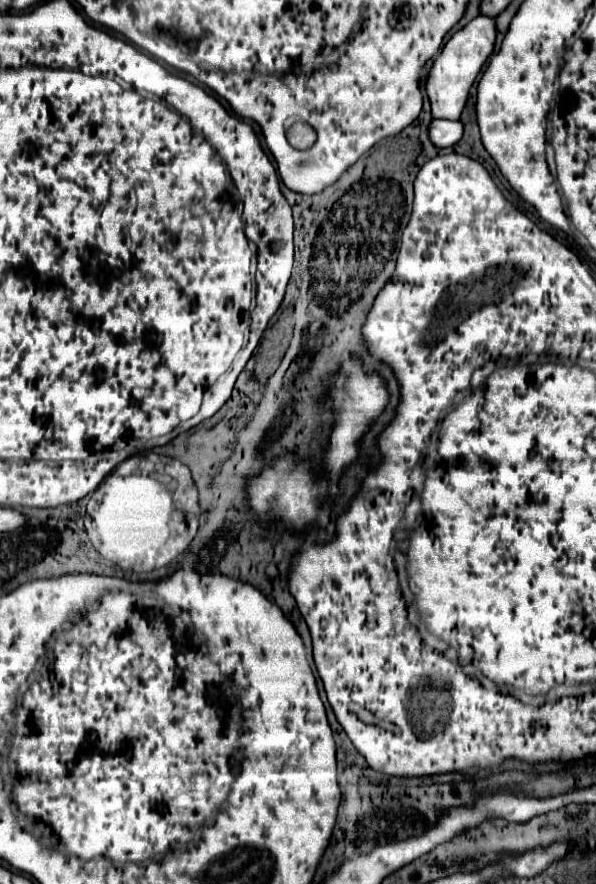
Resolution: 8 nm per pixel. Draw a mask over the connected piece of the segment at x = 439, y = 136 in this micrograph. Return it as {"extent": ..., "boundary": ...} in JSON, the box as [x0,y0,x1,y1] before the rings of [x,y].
{"extent":[429,119,463,147],"boundary":[[[433,119],[429,135],[437,147],[451,147],[463,137],[463,123],[449,119]]]}

